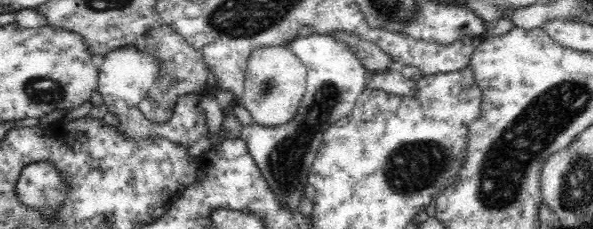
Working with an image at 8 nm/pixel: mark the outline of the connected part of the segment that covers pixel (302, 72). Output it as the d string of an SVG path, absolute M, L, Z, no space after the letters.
M287 46L257 48L251 52L244 76L244 90L237 100L251 114L257 125L277 127L287 125L298 114L306 90L306 66Z

